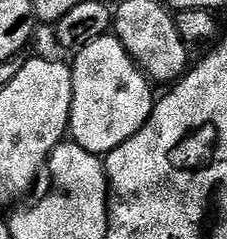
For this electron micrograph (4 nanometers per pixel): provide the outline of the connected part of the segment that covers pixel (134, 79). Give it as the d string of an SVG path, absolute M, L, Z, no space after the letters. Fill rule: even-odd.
M113 33L100 36L100 40L92 40L88 48L77 51L73 58L69 137L88 152L108 155L144 128L154 111L156 94L150 91L150 79Z

